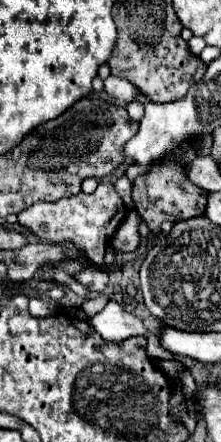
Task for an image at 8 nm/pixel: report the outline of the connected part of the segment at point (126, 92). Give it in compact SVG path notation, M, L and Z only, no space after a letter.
M109 76L105 80L105 90L109 96L121 100L121 102L131 102L133 100L133 94L135 94L135 88L133 84L129 84L127 80L123 78L117 78L117 76Z

